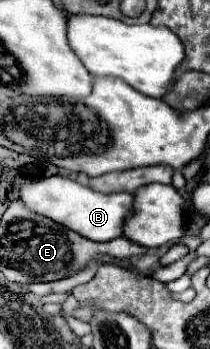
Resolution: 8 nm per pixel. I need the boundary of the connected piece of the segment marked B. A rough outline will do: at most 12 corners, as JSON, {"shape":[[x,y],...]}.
{"shape":[[64,176],[20,186],[28,210],[88,240],[122,234],[132,194]]}

